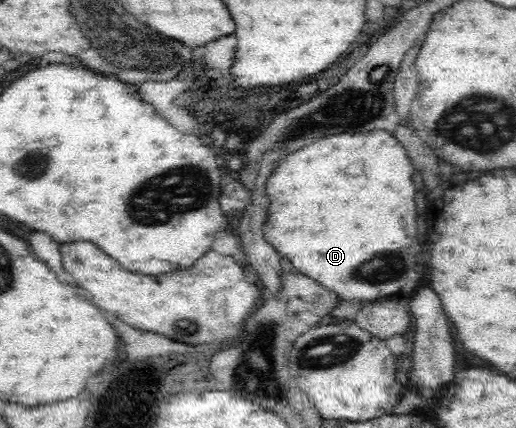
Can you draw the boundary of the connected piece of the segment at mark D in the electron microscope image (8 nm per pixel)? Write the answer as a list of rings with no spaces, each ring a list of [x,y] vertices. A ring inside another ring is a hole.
[[[375,129],[358,135],[358,133],[340,133],[332,135],[326,139],[320,139],[316,143],[310,143],[296,153],[290,153],[280,161],[272,177],[268,178],[266,191],[269,197],[269,205],[266,211],[266,222],[262,226],[262,233],[265,240],[274,246],[280,256],[286,255],[292,262],[293,269],[306,277],[313,279],[324,288],[332,291],[342,301],[379,302],[388,300],[400,302],[410,300],[418,289],[420,289],[420,279],[424,273],[422,267],[422,255],[418,249],[418,229],[416,229],[416,203],[414,203],[414,193],[416,187],[412,183],[414,168],[406,154],[406,150],[396,138],[384,129]]]

